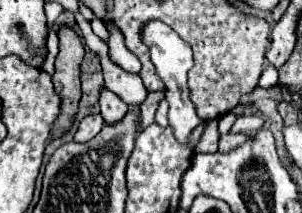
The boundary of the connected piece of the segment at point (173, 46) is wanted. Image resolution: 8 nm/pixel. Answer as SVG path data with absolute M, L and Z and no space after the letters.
M150 21L144 27L142 37L144 37L144 43L150 47L150 57L152 57L152 63L156 67L156 73L166 83L166 101L170 103L170 111L168 111L170 127L174 129L174 135L180 143L188 143L188 137L190 137L192 129L202 125L202 119L196 115L196 109L194 109L194 105L188 97L188 85L186 85L186 73L192 67L192 49L184 39L180 39L162 21Z

